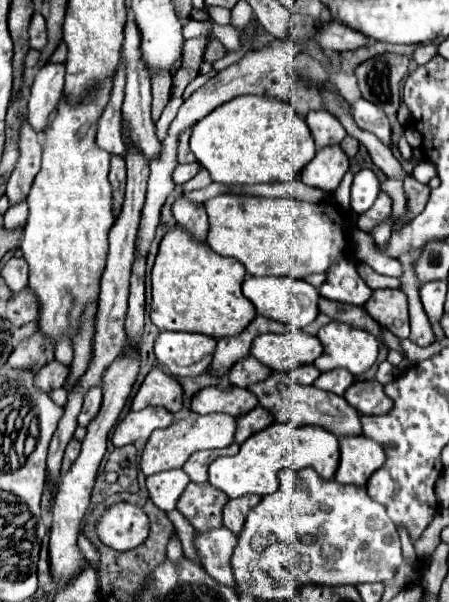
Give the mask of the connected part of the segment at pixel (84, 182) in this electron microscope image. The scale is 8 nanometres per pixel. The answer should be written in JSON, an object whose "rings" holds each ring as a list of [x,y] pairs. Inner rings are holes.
{"rings":[[[116,72],[96,90],[88,92],[82,102],[60,100],[56,116],[44,132],[42,168],[26,198],[30,216],[20,250],[30,264],[28,286],[40,300],[40,332],[54,340],[64,334],[72,338],[78,332],[84,306],[96,300],[100,292],[100,276],[108,256],[108,232],[114,216],[112,186],[108,182],[110,154],[96,144],[96,130],[98,118],[110,100]]]}

